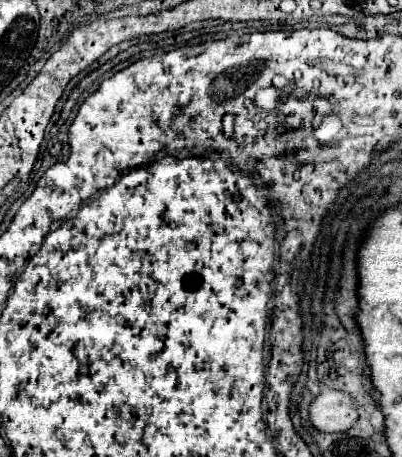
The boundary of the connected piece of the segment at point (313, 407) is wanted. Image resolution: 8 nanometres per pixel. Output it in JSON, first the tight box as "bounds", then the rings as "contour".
{"bounds":[309,389,357,433],"contour":[[[321,389],[321,393],[309,405],[309,421],[317,431],[341,433],[357,421],[357,407],[351,397],[341,391]]]}

